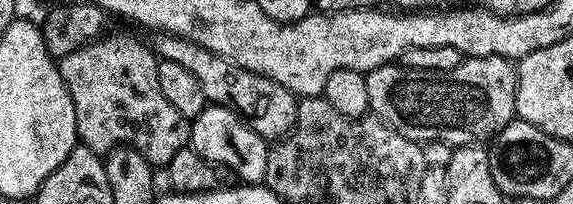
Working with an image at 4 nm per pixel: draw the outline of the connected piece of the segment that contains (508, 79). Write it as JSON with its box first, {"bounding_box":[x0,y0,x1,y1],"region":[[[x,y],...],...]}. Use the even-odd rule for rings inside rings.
{"bounding_box":[366,55,518,141],"region":[[[500,55],[494,57],[478,57],[473,59],[471,57],[465,58],[454,69],[449,71],[417,71],[415,69],[405,69],[399,62],[393,61],[382,65],[378,69],[367,72],[366,75],[366,89],[370,92],[370,111],[375,118],[382,119],[398,133],[402,133],[407,139],[415,139],[417,141],[425,141],[424,139],[448,139],[451,135],[461,135],[461,140],[464,141],[491,141],[495,139],[502,128],[507,123],[511,123],[516,115],[516,77],[518,71],[514,66],[513,60],[504,59]]]}

